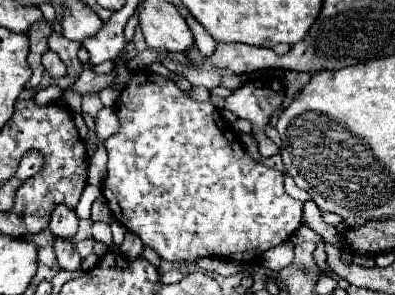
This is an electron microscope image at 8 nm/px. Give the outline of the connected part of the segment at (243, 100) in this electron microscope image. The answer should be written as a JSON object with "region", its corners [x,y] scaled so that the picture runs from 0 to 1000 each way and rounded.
{"region":[[[681,264],[656,298],[620,298],[620,285],[595,305],[575,339],[570,366],[600,386],[605,400],[641,414],[641,461],[656,488],[656,522],[666,536],[706,522],[706,502],[671,461],[671,420],[681,414],[681,393],[711,359],[722,332],[716,285],[696,264]]]}

